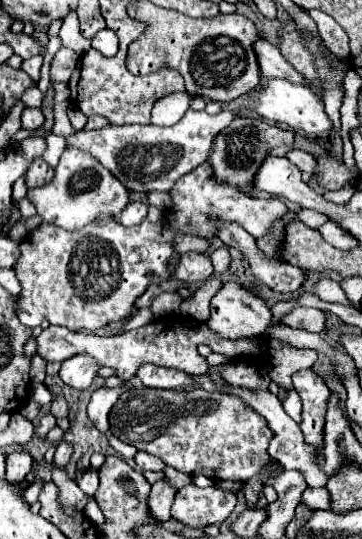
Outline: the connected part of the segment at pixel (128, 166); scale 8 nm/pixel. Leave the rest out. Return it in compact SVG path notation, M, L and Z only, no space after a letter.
M254 87L252 93L224 105L218 115L208 115L206 111L186 111L182 121L172 127L108 125L98 131L78 131L68 137L68 145L92 153L130 191L170 191L178 177L186 175L210 157L214 139L232 123L232 119L244 111L254 111L254 95L258 95L258 87Z

